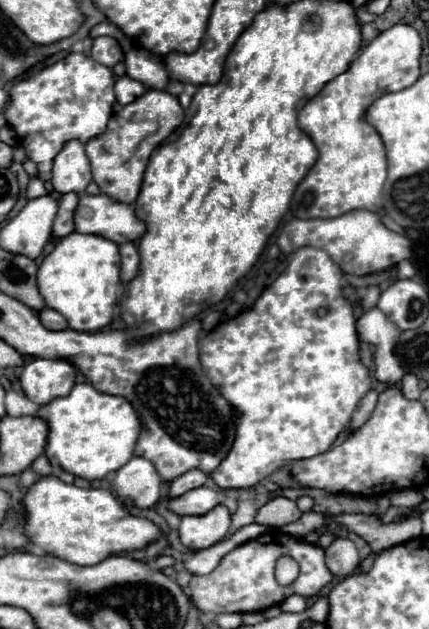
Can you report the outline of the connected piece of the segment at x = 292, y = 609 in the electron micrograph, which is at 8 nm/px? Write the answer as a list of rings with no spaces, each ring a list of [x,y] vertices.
[[[290,595],[280,603],[280,609],[288,613],[302,613],[306,609],[306,599],[302,595]]]

